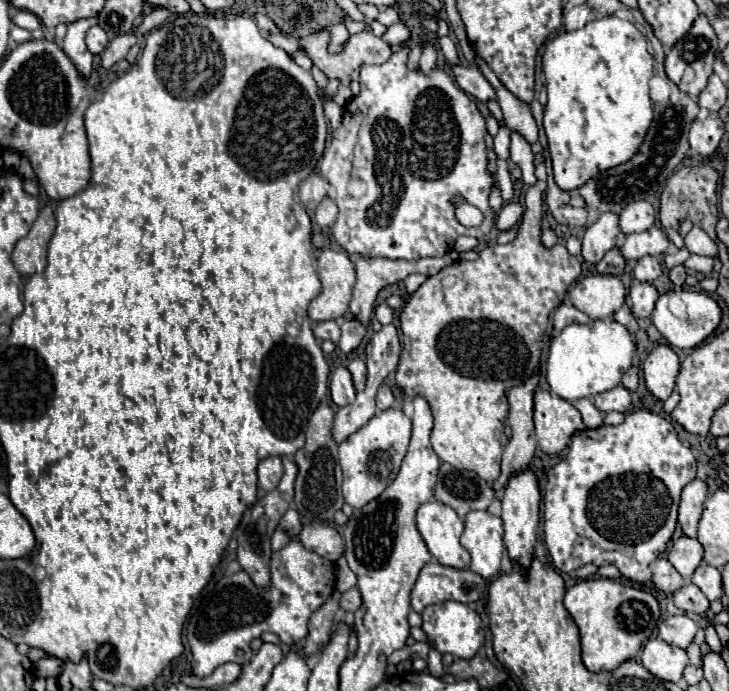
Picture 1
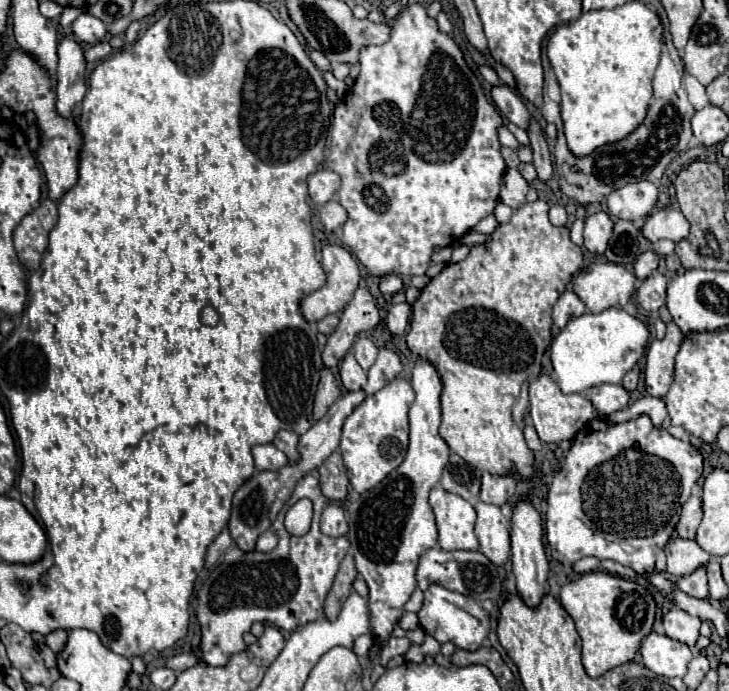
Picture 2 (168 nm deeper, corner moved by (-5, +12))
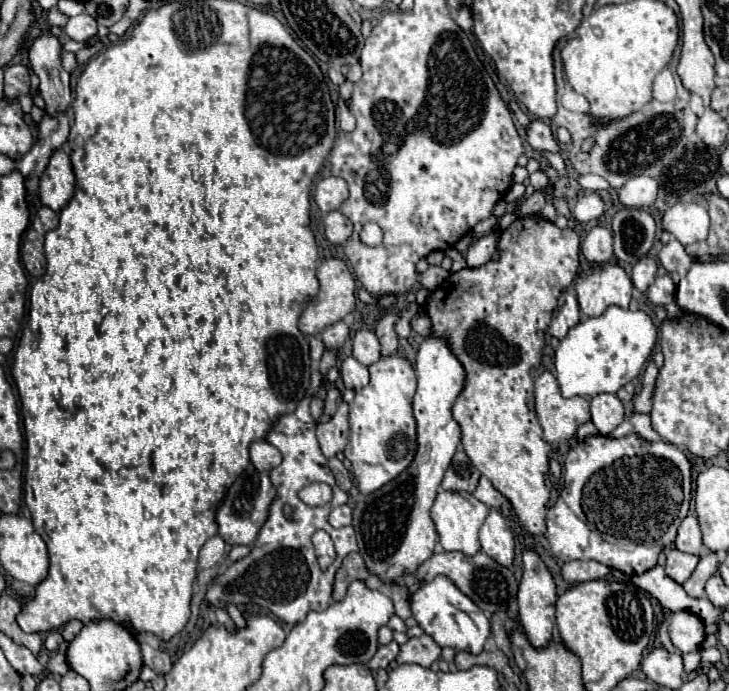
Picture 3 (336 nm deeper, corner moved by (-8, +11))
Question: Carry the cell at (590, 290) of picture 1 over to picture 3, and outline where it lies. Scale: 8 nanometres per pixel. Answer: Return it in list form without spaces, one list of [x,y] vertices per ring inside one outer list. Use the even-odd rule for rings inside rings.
[[[616,263],[594,267],[590,275],[577,275],[574,281],[580,311],[586,317],[602,315],[610,305],[628,307],[632,295],[632,281]]]

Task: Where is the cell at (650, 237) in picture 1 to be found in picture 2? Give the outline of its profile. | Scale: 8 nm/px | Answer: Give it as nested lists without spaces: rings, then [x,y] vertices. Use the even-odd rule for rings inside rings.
[[[669,206],[663,210],[655,210],[641,226],[641,234],[653,244],[663,238],[679,242],[681,238],[685,238],[689,234],[689,224],[677,208]]]

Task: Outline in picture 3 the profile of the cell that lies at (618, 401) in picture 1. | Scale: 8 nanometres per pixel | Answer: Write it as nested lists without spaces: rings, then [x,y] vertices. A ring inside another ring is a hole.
[[[600,393],[590,403],[592,423],[600,431],[600,435],[612,433],[622,421],[624,421],[624,407],[622,401],[618,401],[616,395]]]

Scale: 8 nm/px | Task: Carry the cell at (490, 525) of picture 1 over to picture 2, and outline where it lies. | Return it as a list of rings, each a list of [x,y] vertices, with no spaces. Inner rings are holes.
[[[477,502],[475,536],[479,540],[479,552],[483,552],[493,564],[503,566],[509,560],[509,528],[499,506]]]

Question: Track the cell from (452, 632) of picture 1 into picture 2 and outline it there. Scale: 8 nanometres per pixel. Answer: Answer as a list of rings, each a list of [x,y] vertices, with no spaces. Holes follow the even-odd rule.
[[[431,584],[431,588],[427,588],[423,608],[419,610],[417,616],[419,616],[421,628],[425,630],[425,634],[433,636],[441,644],[453,642],[457,648],[463,648],[463,650],[479,648],[481,642],[489,634],[489,614],[473,598],[463,596],[459,592],[445,590],[439,584]]]

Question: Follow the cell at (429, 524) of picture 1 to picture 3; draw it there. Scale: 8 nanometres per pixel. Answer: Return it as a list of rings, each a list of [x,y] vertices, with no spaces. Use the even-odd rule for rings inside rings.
[[[440,489],[436,495],[436,501],[432,505],[432,519],[436,525],[438,539],[446,551],[462,551],[466,555],[474,555],[480,551],[480,541],[478,541],[478,531],[488,515],[490,507],[478,501],[470,493],[456,493],[456,491],[444,491]]]

